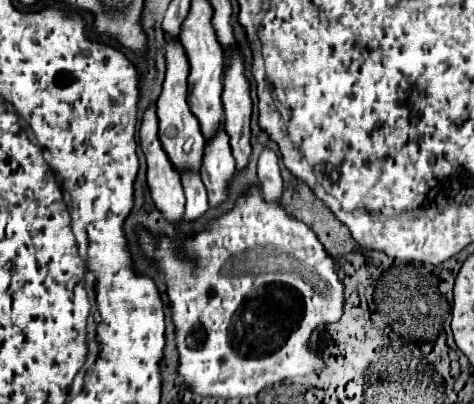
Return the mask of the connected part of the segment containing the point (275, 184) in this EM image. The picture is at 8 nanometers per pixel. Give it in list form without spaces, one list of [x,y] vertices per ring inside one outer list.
[[[265,149],[261,153],[257,175],[259,175],[261,187],[263,187],[263,197],[267,201],[273,201],[273,203],[279,201],[281,193],[283,193],[283,179],[281,179],[277,155],[271,149]]]

